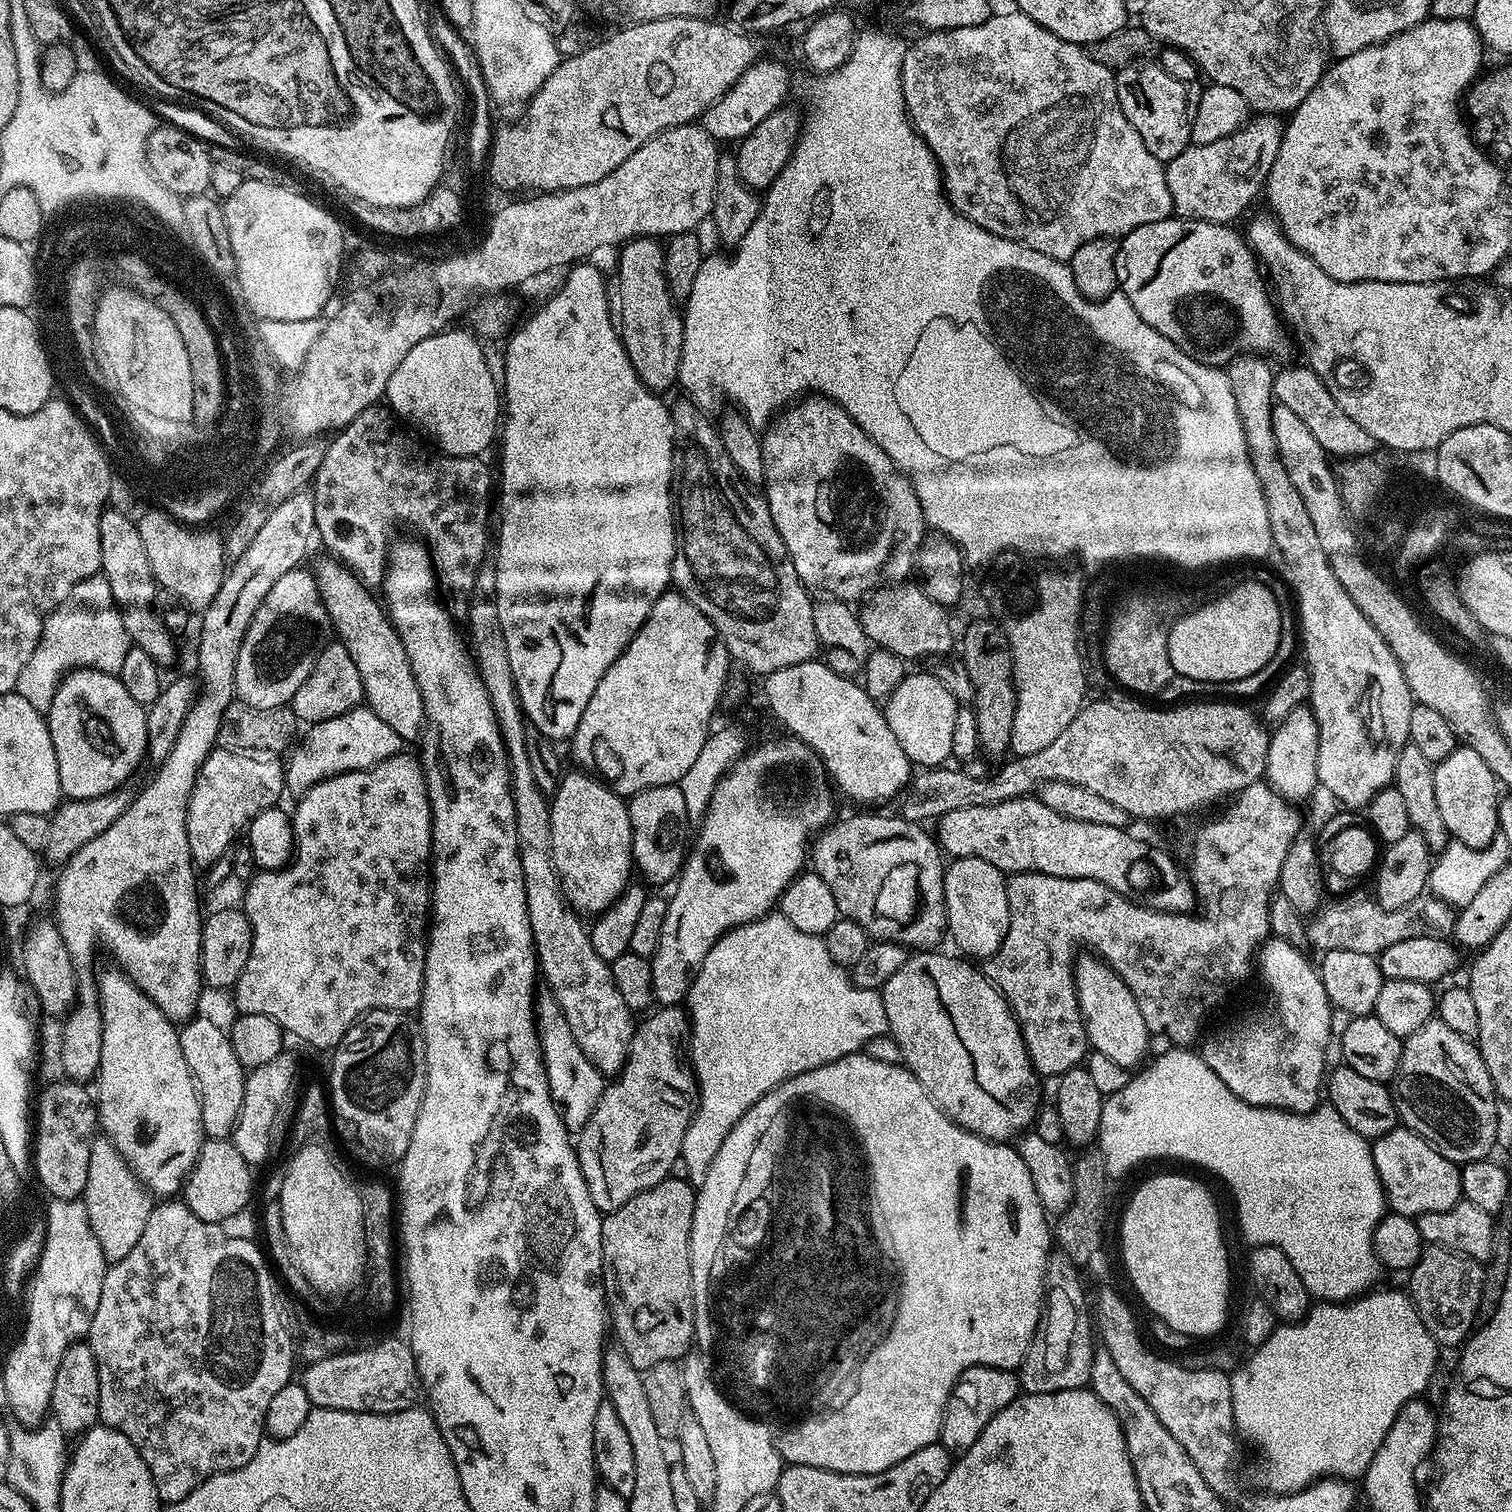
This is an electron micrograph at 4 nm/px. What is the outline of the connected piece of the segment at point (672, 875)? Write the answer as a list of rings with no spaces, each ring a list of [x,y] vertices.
[[[679,783],[663,784],[642,790],[627,801],[628,821],[632,831],[632,863],[652,884],[671,885],[682,867],[682,848],[676,845],[676,820],[686,816],[688,807]]]

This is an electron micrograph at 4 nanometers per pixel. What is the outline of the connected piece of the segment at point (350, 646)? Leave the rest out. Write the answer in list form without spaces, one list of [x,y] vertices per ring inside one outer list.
[[[327,558],[314,569],[316,590],[322,612],[328,615],[334,631],[340,635],[344,648],[348,651],[351,667],[358,677],[363,699],[367,707],[390,727],[399,729],[400,719],[411,708],[419,709],[420,691],[409,670],[404,647],[395,633],[391,632],[387,619],[382,617],[381,607],[372,601],[367,587],[349,569],[335,559]]]

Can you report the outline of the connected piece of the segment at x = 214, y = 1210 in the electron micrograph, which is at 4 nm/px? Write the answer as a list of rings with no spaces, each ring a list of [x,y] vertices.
[[[209,1141],[201,1147],[196,1167],[192,1169],[182,1189],[183,1203],[206,1223],[219,1225],[226,1218],[230,1218],[230,1214],[236,1214],[238,1210],[247,1208],[253,1203],[252,1172],[253,1169],[241,1158],[233,1143]]]

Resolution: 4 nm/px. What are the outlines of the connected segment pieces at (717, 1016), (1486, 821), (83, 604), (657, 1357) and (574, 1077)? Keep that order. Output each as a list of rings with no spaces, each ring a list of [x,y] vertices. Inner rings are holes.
[[[768,914],[727,932],[696,969],[686,992],[686,1008],[690,1013],[690,1063],[696,1073],[698,1103],[680,1147],[682,1164],[696,1178],[707,1172],[728,1131],[754,1102],[793,1074],[859,1053],[867,1040],[888,1032],[883,995],[871,988],[843,988],[836,984],[831,970],[823,939],[807,936],[783,914]]]
[[[1467,746],[1457,747],[1456,751],[1450,754],[1450,758],[1443,760],[1441,764],[1435,765],[1436,793],[1438,794],[1438,811],[1442,813],[1442,822],[1446,822],[1446,830],[1451,839],[1465,844],[1473,850],[1484,850],[1497,836],[1500,827],[1500,819],[1496,813],[1498,803],[1498,781],[1490,768],[1486,766],[1483,759]]]
[[[102,574],[91,576],[74,586],[70,595],[48,614],[40,629],[40,641],[15,677],[15,691],[37,712],[47,713],[65,674],[73,670],[119,673],[129,651],[128,633],[110,594],[110,582]]]
[[[669,1178],[655,1184],[650,1190],[640,1192],[626,1203],[615,1205],[611,1209],[613,1212],[609,1216],[607,1213],[600,1221],[604,1255],[602,1280],[606,1285],[606,1312],[610,1317],[610,1332],[616,1335],[620,1343],[617,1344],[619,1351],[638,1370],[653,1368],[658,1366],[658,1362],[667,1360],[679,1361],[693,1343],[693,1311],[690,1307],[692,1290],[687,1271],[688,1231],[692,1225],[695,1201],[693,1185],[691,1188],[684,1180]]]
[[[545,998],[538,1004],[538,1035],[540,1051],[544,1058],[544,1069],[548,1075],[548,1089],[556,1101],[560,1115],[564,1118],[564,1127],[569,1133],[579,1134],[591,1116],[592,1108],[600,1099],[604,1088],[602,1074],[589,1063],[581,1052],[566,1018],[560,1007],[551,998]]]

